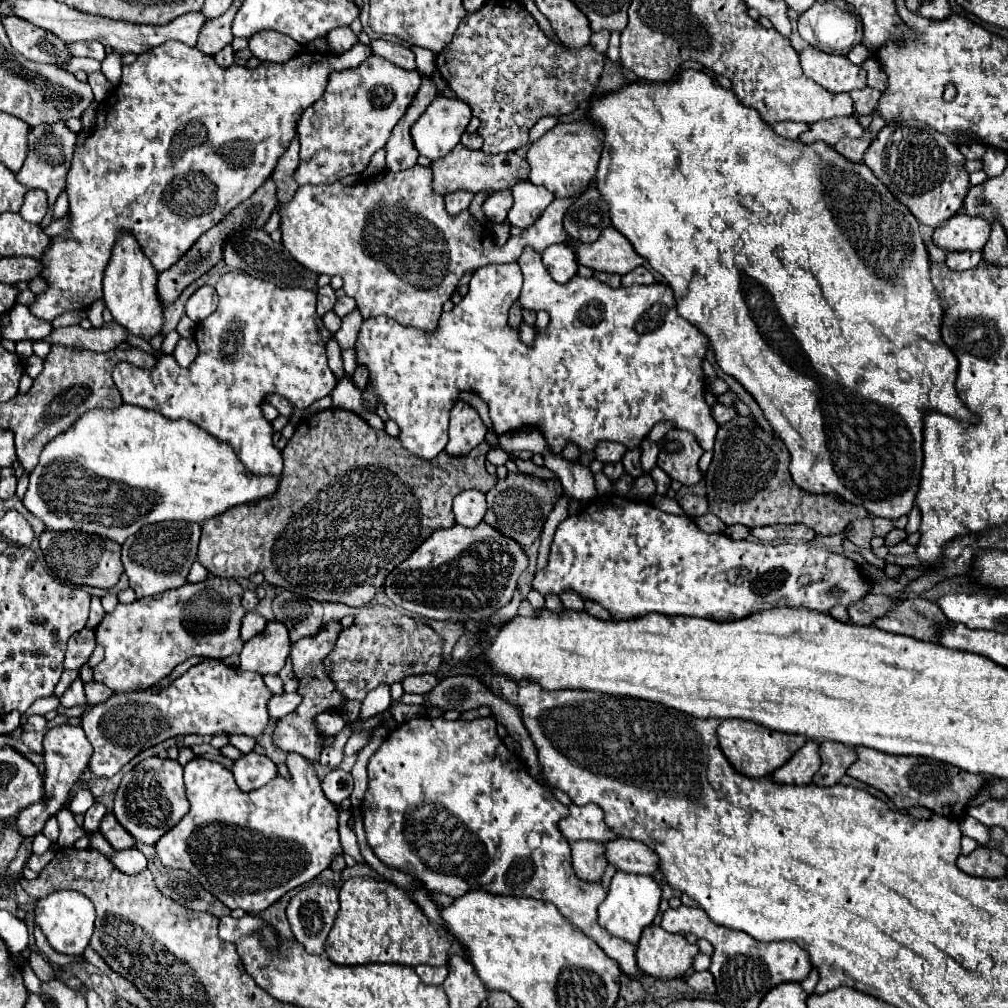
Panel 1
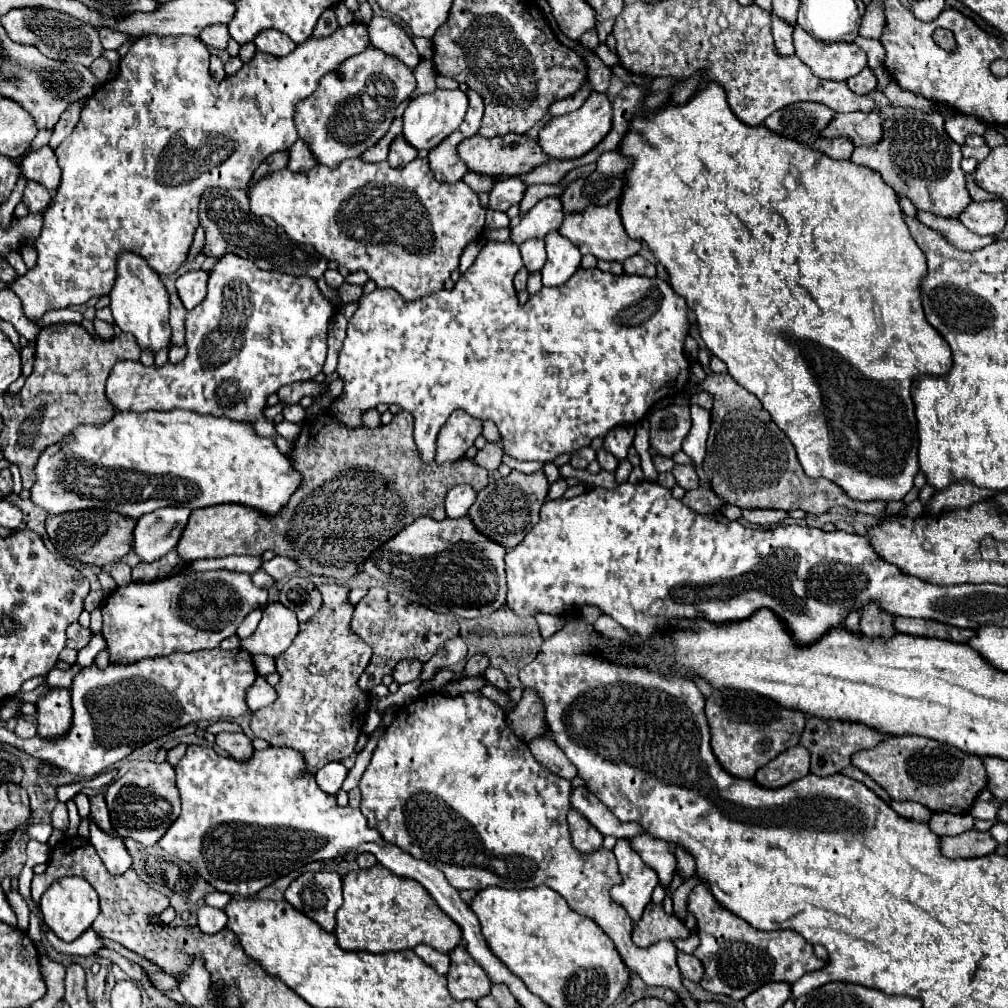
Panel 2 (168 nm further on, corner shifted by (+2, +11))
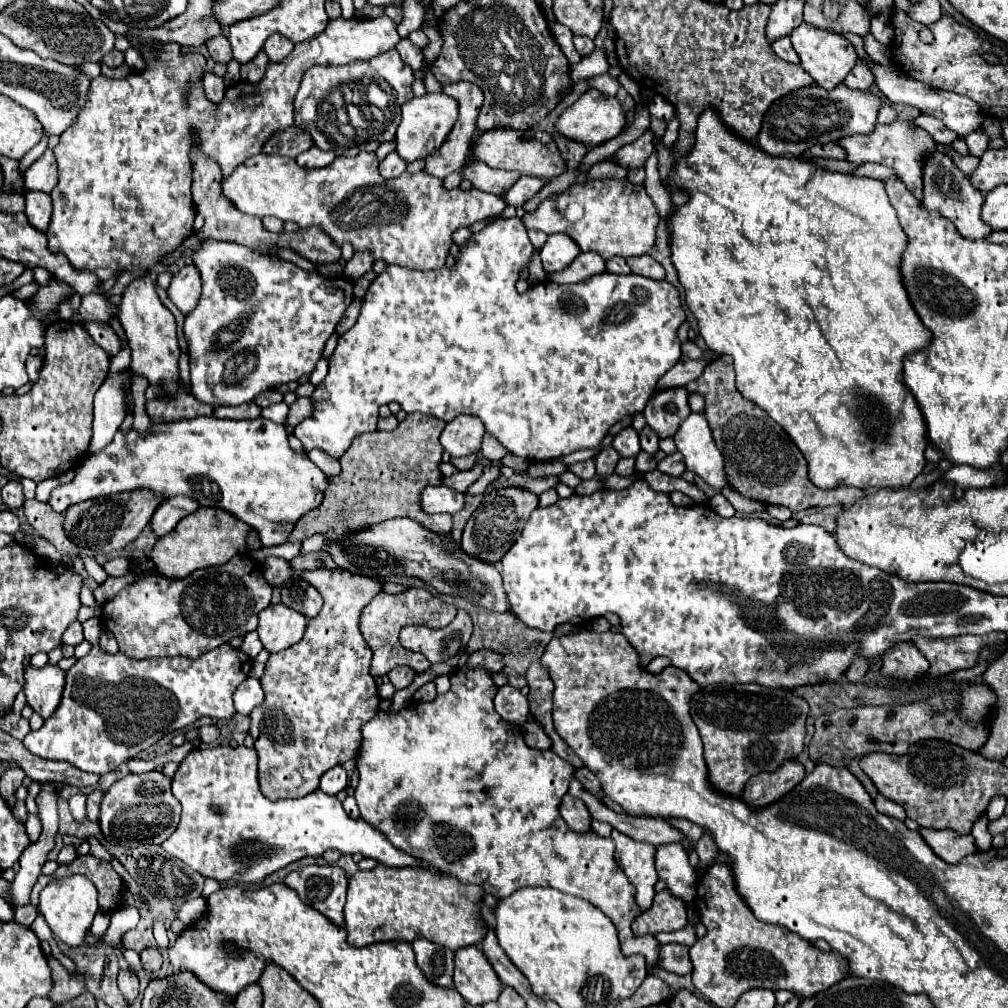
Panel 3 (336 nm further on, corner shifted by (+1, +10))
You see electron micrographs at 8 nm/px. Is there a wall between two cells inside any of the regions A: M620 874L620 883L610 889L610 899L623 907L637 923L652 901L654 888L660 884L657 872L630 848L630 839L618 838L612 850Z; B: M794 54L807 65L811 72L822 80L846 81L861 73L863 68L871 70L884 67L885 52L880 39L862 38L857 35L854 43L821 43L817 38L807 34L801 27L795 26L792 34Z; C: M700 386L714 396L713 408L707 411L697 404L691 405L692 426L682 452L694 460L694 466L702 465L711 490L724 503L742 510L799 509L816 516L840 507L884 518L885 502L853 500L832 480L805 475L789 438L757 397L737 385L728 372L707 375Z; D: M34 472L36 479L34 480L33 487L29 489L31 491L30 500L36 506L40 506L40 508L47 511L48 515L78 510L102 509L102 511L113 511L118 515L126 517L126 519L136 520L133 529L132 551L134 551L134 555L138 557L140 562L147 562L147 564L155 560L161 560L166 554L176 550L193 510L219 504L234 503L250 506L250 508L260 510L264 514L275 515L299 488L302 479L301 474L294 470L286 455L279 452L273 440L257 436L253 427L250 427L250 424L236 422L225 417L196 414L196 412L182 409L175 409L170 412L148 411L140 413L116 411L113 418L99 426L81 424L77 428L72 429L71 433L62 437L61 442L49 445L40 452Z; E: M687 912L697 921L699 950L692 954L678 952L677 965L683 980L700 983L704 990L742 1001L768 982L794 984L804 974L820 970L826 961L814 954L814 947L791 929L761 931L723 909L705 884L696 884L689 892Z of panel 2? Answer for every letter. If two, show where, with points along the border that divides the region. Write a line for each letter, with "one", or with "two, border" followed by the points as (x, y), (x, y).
A: one
B: two, border (853, 43), (866, 56), (868, 66)
C: two, border (710, 411), (710, 426), (702, 464)
D: two, border (192, 510), (188, 506), (160, 507), (144, 513), (136, 521)
E: two, border (693, 955), (701, 962), (704, 968), (704, 972), (699, 980), (700, 982)

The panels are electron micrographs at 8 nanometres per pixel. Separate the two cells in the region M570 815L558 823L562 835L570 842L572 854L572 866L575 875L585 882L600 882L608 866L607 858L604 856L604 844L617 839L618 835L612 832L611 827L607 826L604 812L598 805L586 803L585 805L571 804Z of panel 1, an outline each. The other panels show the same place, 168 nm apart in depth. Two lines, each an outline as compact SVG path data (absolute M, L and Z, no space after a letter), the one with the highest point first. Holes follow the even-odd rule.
M571 804L568 808L570 815L558 823L562 835L568 842L587 840L606 844L618 838L611 827L607 826L604 812L598 805Z
M597 841L570 842L572 866L575 875L585 882L600 882L608 866L604 843Z

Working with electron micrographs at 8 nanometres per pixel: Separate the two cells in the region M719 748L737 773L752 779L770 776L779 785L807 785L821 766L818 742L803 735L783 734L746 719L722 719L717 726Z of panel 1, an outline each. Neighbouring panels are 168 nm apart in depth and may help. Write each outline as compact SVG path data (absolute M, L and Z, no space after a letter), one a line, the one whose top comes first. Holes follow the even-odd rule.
M737 718L720 720L717 738L721 752L733 769L752 779L771 776L808 741L803 735L783 734L780 731L768 730L767 727L759 726L752 721Z
M808 740L791 759L770 776L779 785L807 785L821 766L818 742Z

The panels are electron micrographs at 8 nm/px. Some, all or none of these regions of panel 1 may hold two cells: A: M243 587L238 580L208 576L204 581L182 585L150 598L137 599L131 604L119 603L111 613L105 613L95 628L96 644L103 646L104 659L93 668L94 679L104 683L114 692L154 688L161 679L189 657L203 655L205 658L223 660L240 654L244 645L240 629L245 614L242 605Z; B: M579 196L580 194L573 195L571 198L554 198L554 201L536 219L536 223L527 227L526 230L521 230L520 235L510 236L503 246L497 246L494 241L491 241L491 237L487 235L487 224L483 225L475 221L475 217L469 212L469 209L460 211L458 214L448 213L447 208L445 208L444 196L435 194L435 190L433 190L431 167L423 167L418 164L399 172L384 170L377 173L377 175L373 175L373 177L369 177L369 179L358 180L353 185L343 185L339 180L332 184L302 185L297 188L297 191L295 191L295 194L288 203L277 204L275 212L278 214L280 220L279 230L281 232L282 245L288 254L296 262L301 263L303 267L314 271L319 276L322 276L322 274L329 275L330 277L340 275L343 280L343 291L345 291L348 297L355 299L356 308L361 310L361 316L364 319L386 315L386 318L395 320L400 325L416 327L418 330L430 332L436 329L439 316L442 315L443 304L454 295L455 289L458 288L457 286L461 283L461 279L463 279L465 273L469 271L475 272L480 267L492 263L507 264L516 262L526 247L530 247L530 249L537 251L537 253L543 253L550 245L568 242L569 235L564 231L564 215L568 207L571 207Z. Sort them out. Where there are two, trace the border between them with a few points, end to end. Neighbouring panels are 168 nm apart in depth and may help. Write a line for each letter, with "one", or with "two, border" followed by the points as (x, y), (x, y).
A: one
B: one

